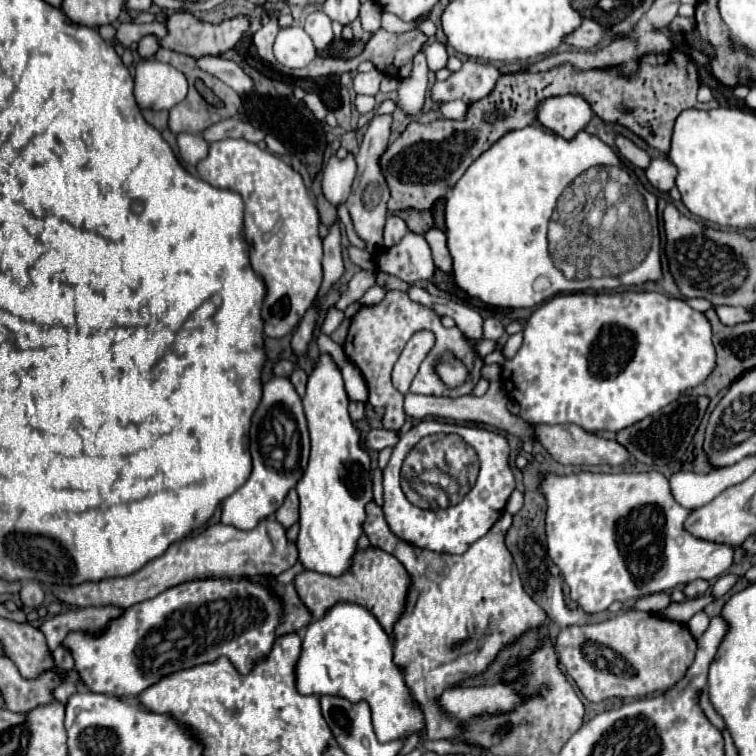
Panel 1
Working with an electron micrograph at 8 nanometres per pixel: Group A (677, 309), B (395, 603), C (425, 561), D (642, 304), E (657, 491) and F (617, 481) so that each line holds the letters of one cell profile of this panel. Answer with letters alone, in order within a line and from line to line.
A D
B
C
E F

